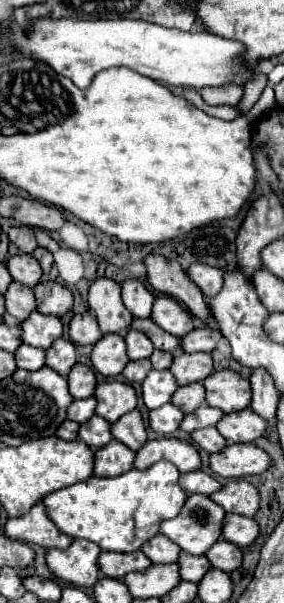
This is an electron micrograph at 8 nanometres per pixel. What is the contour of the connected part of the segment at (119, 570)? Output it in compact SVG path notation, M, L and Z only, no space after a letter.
M102 553L98 559L100 571L108 577L114 579L122 579L124 575L132 573L132 571L144 571L152 565L152 561L142 553Z

